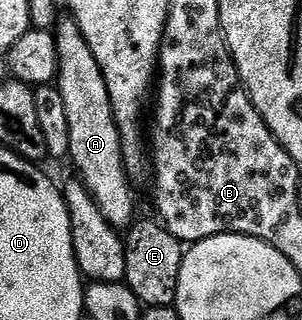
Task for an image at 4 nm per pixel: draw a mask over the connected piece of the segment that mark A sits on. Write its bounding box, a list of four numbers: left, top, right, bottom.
[56,19,136,231]

